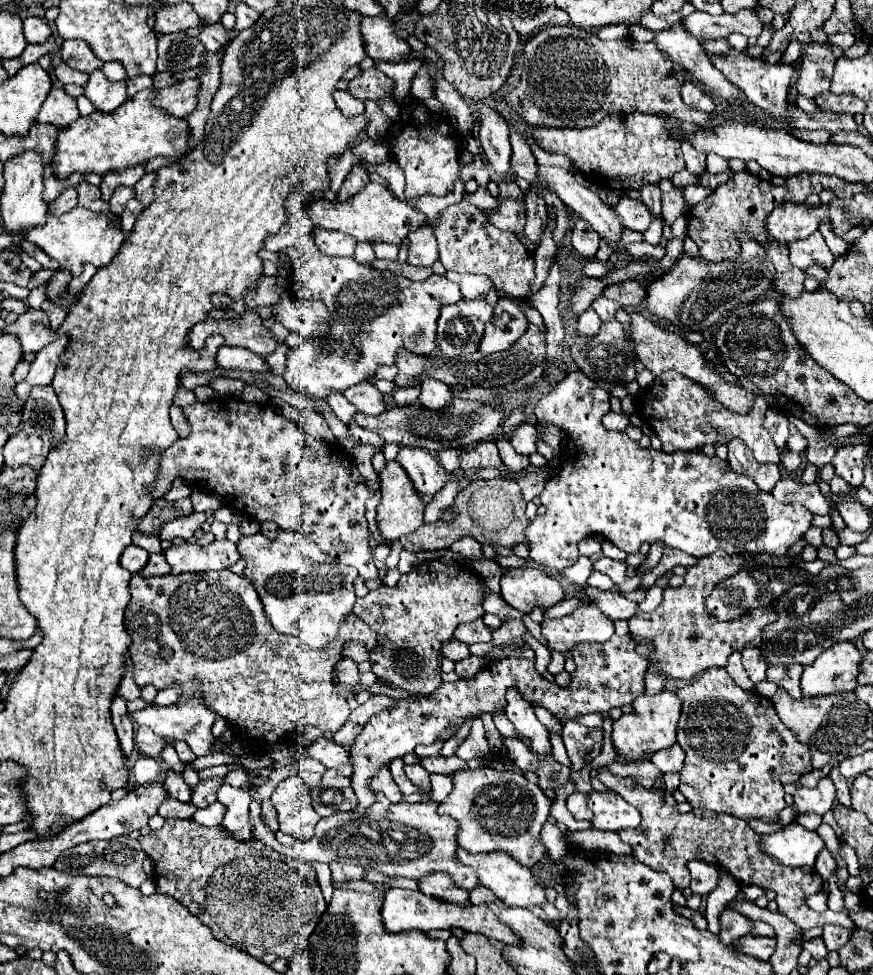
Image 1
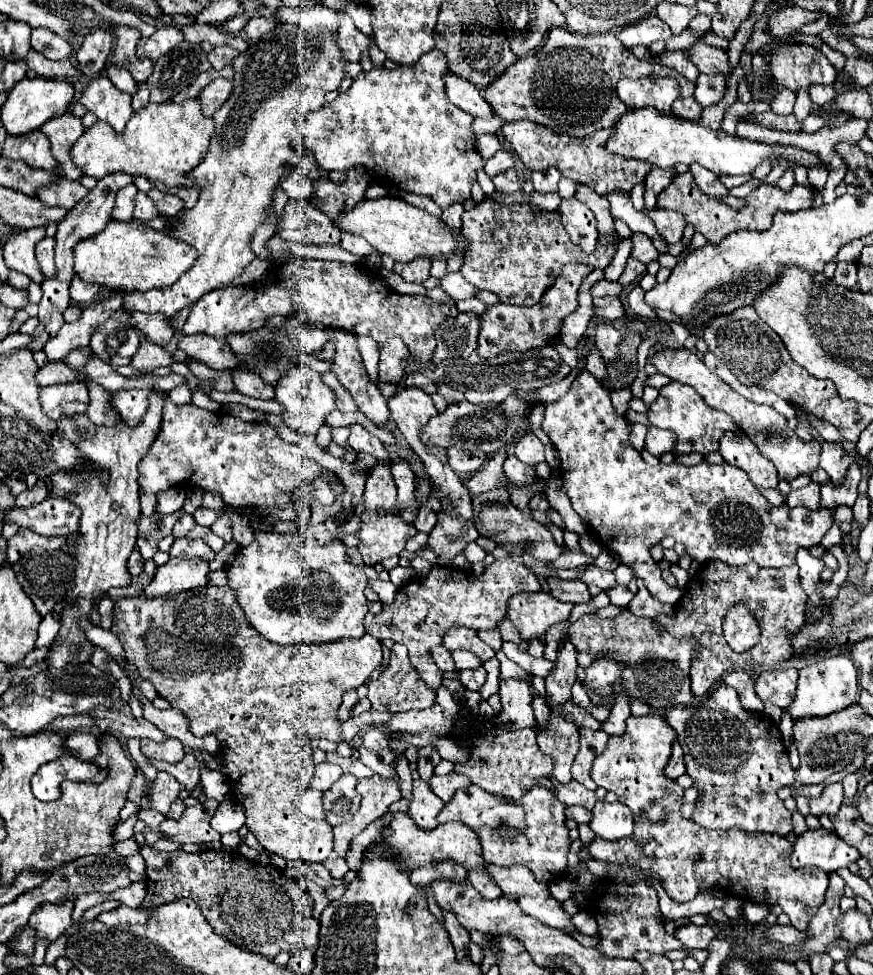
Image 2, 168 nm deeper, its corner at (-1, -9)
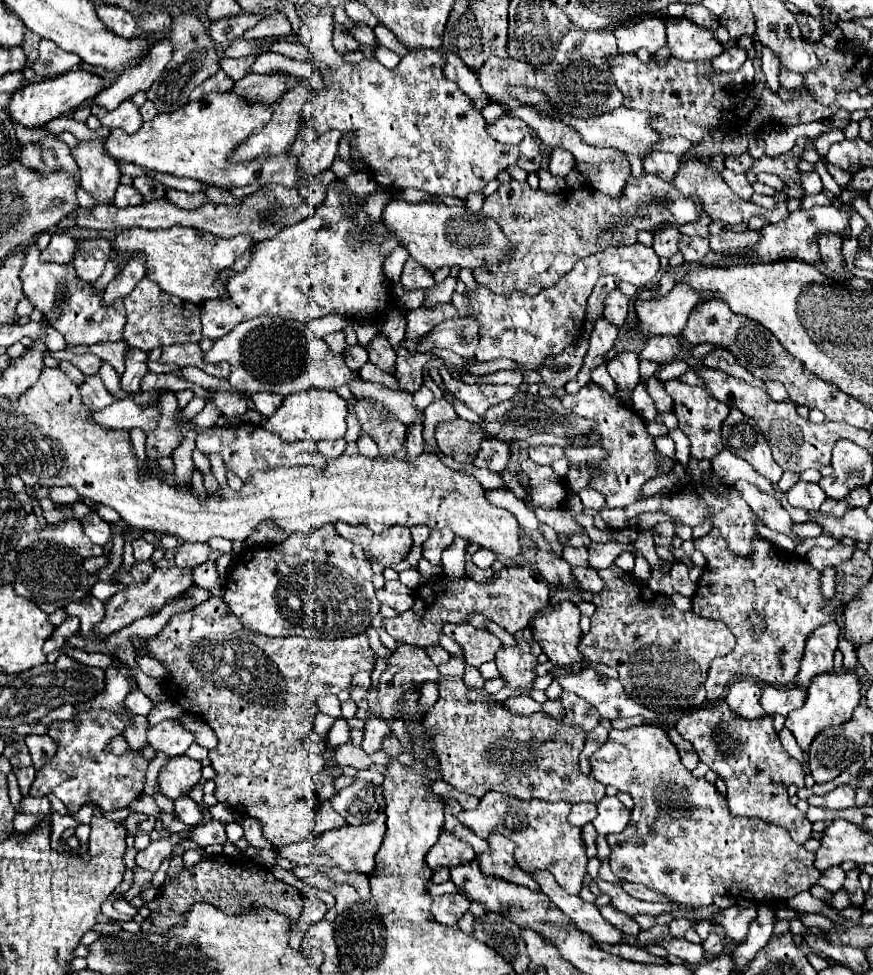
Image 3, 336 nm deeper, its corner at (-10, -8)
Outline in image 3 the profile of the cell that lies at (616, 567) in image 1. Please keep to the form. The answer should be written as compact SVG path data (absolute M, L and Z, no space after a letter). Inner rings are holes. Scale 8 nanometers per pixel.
M573 568L573 574L577 576L581 588L589 588L595 594L601 592L603 586L605 586L603 578L599 576L599 572L595 568Z

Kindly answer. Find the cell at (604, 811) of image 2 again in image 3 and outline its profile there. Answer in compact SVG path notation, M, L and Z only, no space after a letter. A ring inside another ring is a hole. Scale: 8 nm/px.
M605 796L597 804L597 816L593 820L593 826L601 836L607 836L607 834L623 832L629 820L631 820L631 810L625 808L617 800L617 796Z

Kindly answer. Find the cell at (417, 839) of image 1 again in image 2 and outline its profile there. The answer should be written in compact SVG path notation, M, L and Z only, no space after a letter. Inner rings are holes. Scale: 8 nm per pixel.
M396 813L390 827L392 827L392 835L384 839L384 853L394 855L394 861L396 861L396 865L400 865L400 869L412 871L416 867L424 867L434 861L454 859L468 871L468 879L486 899L502 897L496 881L492 881L492 877L488 877L488 873L484 873L484 869L480 869L480 865L486 865L486 861L482 859L482 853L480 853L480 839L476 839L476 833L462 821L442 823L432 831L422 831L414 825L414 821L406 813Z

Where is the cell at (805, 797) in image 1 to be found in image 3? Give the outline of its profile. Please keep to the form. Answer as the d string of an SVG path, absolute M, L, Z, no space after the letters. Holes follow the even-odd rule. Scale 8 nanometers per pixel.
M837 786L835 790L827 792L825 796L809 798L809 804L819 804L819 806L825 806L831 810L849 808L849 806L855 806L855 790L851 786Z

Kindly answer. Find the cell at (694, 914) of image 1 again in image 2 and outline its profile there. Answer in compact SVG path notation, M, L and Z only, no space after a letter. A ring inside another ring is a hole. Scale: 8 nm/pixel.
M688 925L676 929L676 937L684 943L688 949L706 949L708 943L714 939L714 931L710 925Z

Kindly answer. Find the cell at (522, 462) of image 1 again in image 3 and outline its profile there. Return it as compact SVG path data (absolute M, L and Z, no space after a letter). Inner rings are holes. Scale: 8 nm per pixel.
M523 460L521 468L529 476L533 504L541 508L559 508L567 496L563 478L557 476L551 466L539 466L531 460Z

